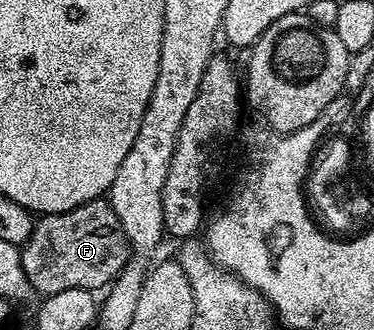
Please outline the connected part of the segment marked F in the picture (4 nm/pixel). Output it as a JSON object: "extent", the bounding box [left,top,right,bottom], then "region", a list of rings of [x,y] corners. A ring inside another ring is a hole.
{"extent":[20,198,131,297],"region":[[[104,198],[92,199],[90,203],[63,213],[40,216],[20,252],[29,286],[41,297],[63,293],[63,289],[100,292],[112,284],[131,258],[123,225]]]}

